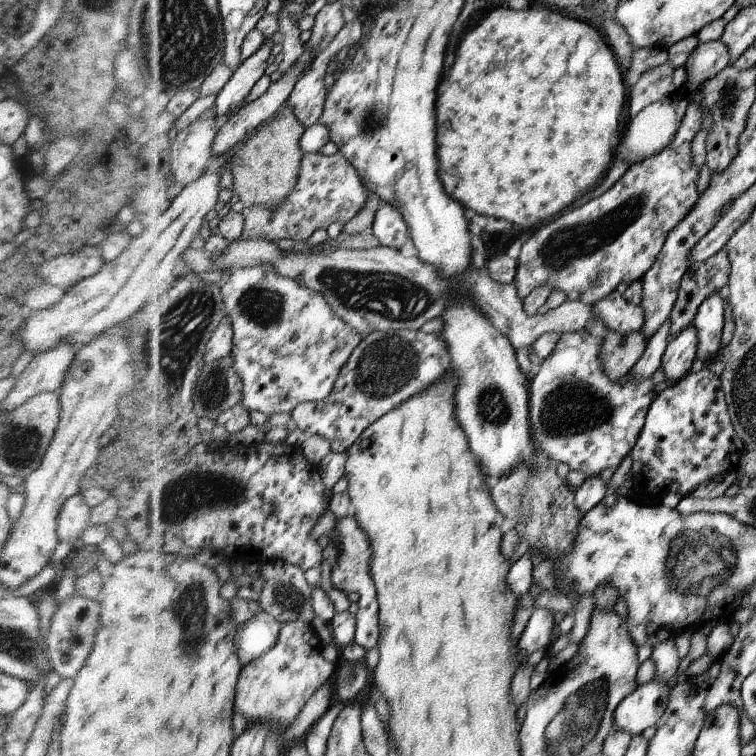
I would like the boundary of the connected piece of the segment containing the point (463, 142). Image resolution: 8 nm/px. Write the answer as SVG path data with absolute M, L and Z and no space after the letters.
M496 8L492 10L486 18L482 18L480 26L472 28L466 36L464 42L460 40L454 64L448 72L448 78L442 80L442 86L438 86L438 142L442 142L442 154L437 154L442 158L441 181L445 190L450 190L458 202L462 202L466 208L476 210L478 214L494 216L494 218L504 218L512 224L523 228L536 228L538 222L546 220L546 216L554 216L562 208L566 208L570 202L580 198L582 194L588 192L588 188L594 188L610 168L614 160L614 150L621 140L622 134L622 112L626 104L625 80L622 80L620 66L614 60L614 54L606 46L604 38L600 32L580 20L566 18L560 12L554 12L550 8L526 8L520 12L508 10L508 8Z

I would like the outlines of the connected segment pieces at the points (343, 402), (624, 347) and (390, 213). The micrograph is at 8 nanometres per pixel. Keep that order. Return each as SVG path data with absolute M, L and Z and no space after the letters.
M420 329L376 331L365 336L360 346L352 353L335 384L334 392L326 400L299 404L292 412L293 419L307 436L323 436L333 444L334 451L348 452L369 426L378 422L391 410L398 408L400 403L411 396L425 391L430 385L434 385L434 382L442 380L442 377L451 372L451 368L451 356L447 342L439 334L424 333Z
M640 331L622 336L620 345L612 353L604 356L605 373L617 383L622 377L630 374L630 369L640 360L648 346L648 339Z
M382 203L376 214L374 234L385 247L400 247L406 242L408 229L399 208L390 203Z

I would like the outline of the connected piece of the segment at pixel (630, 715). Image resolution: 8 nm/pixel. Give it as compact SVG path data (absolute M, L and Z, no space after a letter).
M652 681L638 685L617 706L615 728L639 735L648 726L654 726L666 710L670 693L670 687L664 682Z

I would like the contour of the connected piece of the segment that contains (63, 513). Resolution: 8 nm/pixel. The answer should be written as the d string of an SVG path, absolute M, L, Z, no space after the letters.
M78 492L63 504L57 520L57 535L60 541L71 542L78 546L80 536L86 529L86 523L91 515L91 508Z

